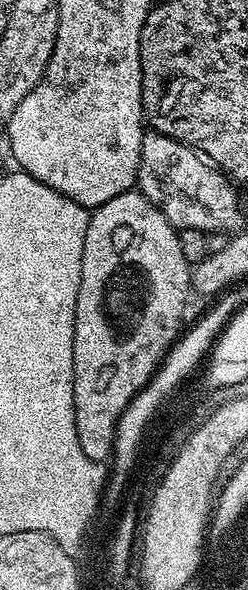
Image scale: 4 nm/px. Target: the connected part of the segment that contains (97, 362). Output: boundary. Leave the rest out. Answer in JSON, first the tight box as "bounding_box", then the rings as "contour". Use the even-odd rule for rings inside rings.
{"bounding_box":[73,189,192,464],"contour":[[[132,189],[113,197],[113,201],[105,201],[90,212],[91,220],[85,229],[83,238],[83,252],[81,253],[81,285],[77,289],[77,309],[75,310],[75,324],[73,325],[73,405],[75,406],[75,428],[77,441],[81,445],[81,453],[89,457],[94,463],[106,464],[114,452],[115,430],[122,411],[126,409],[134,397],[151,381],[152,375],[159,370],[161,361],[167,358],[168,350],[175,346],[180,338],[179,326],[183,323],[183,310],[187,307],[187,294],[192,294],[191,273],[192,264],[185,261],[185,253],[181,253],[179,231],[157,209],[140,195],[138,190]]]}

